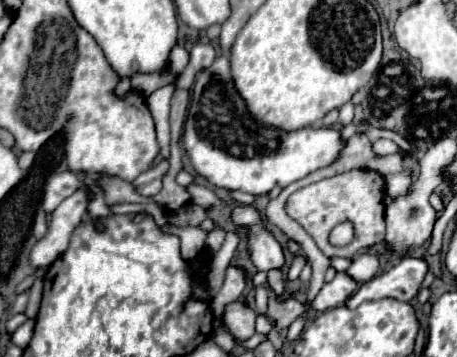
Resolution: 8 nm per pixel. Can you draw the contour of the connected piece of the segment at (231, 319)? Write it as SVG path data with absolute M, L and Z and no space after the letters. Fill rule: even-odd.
M235 300L225 306L221 322L229 328L233 338L243 340L243 338L251 338L255 334L255 328L253 328L255 316L257 314L243 300Z

